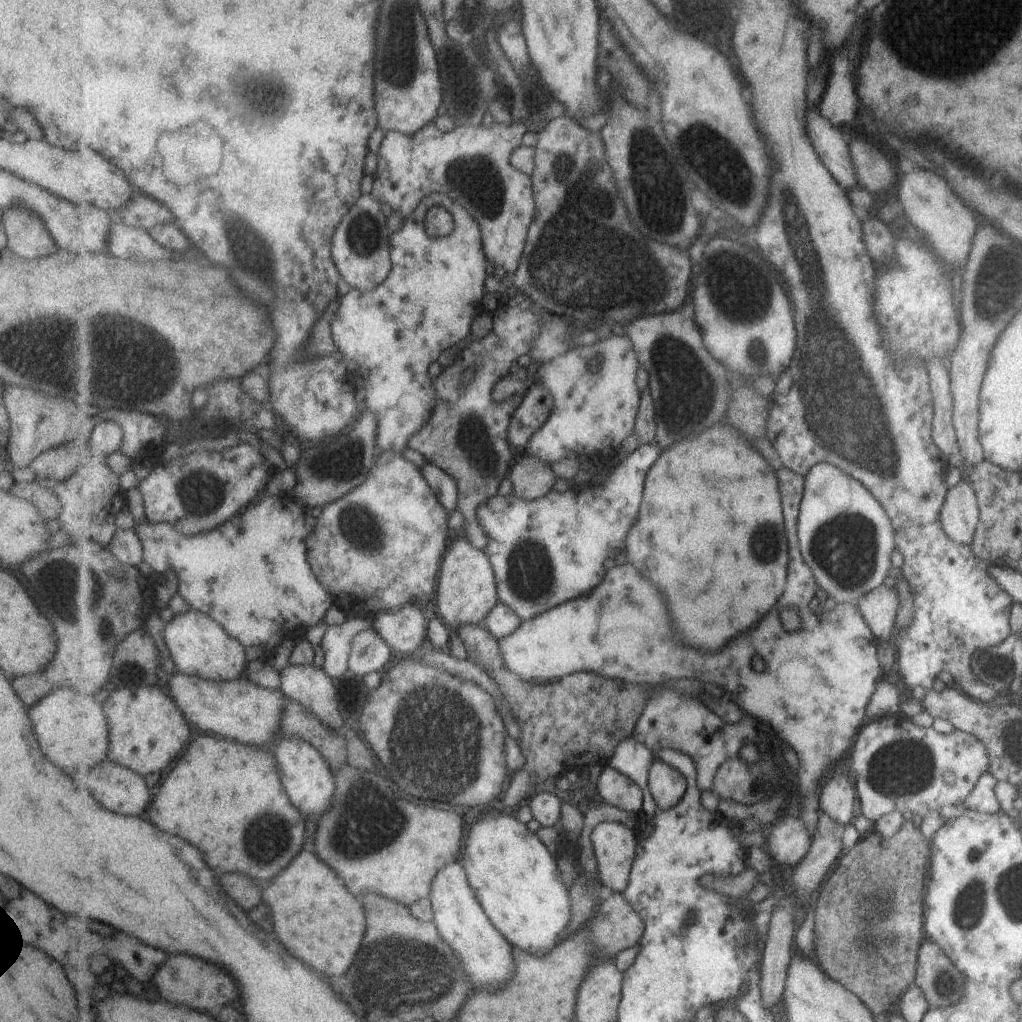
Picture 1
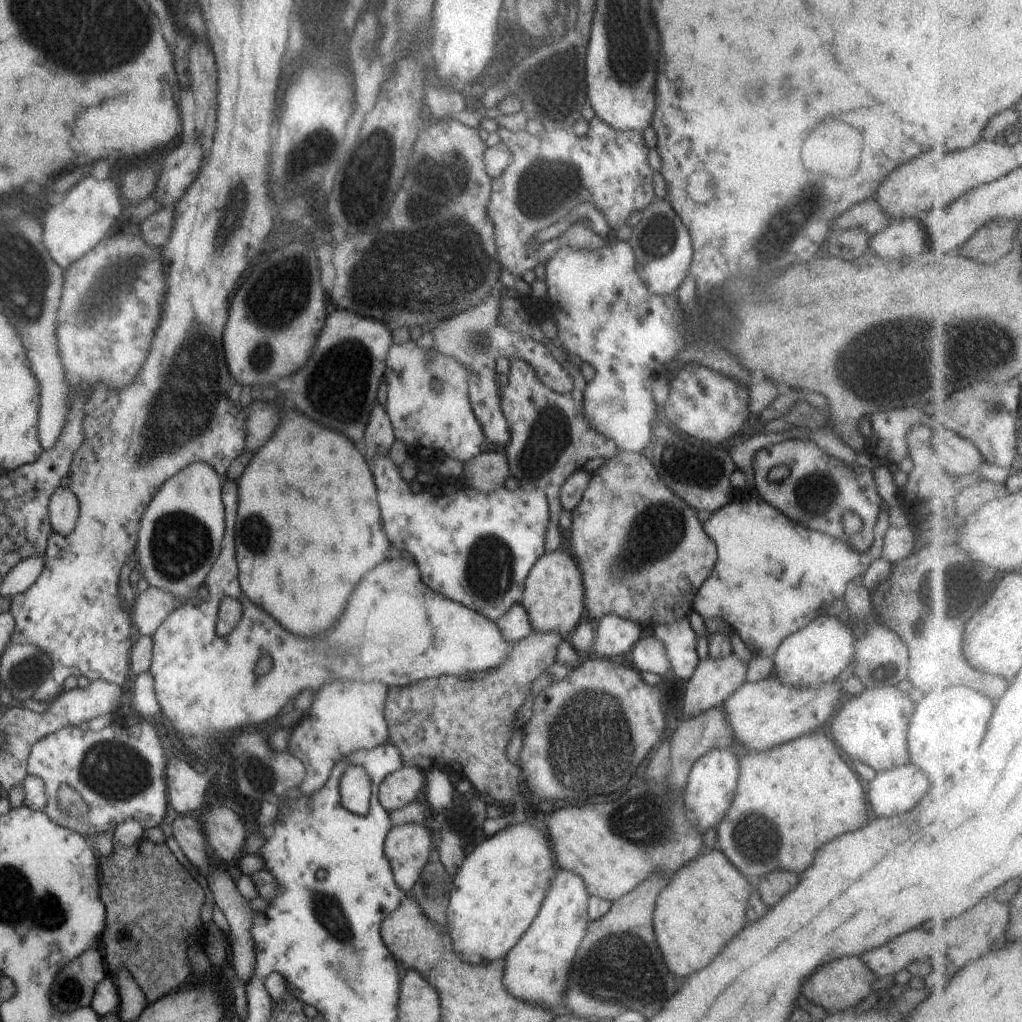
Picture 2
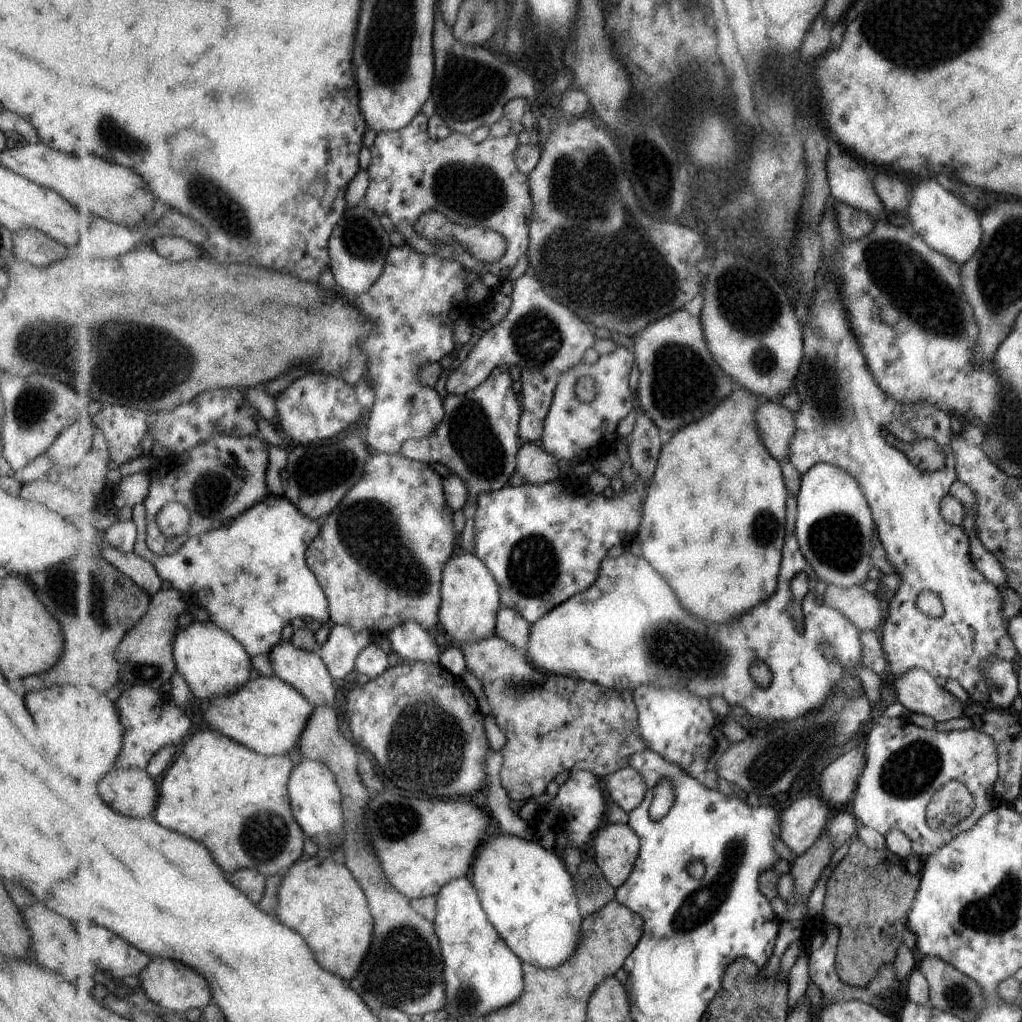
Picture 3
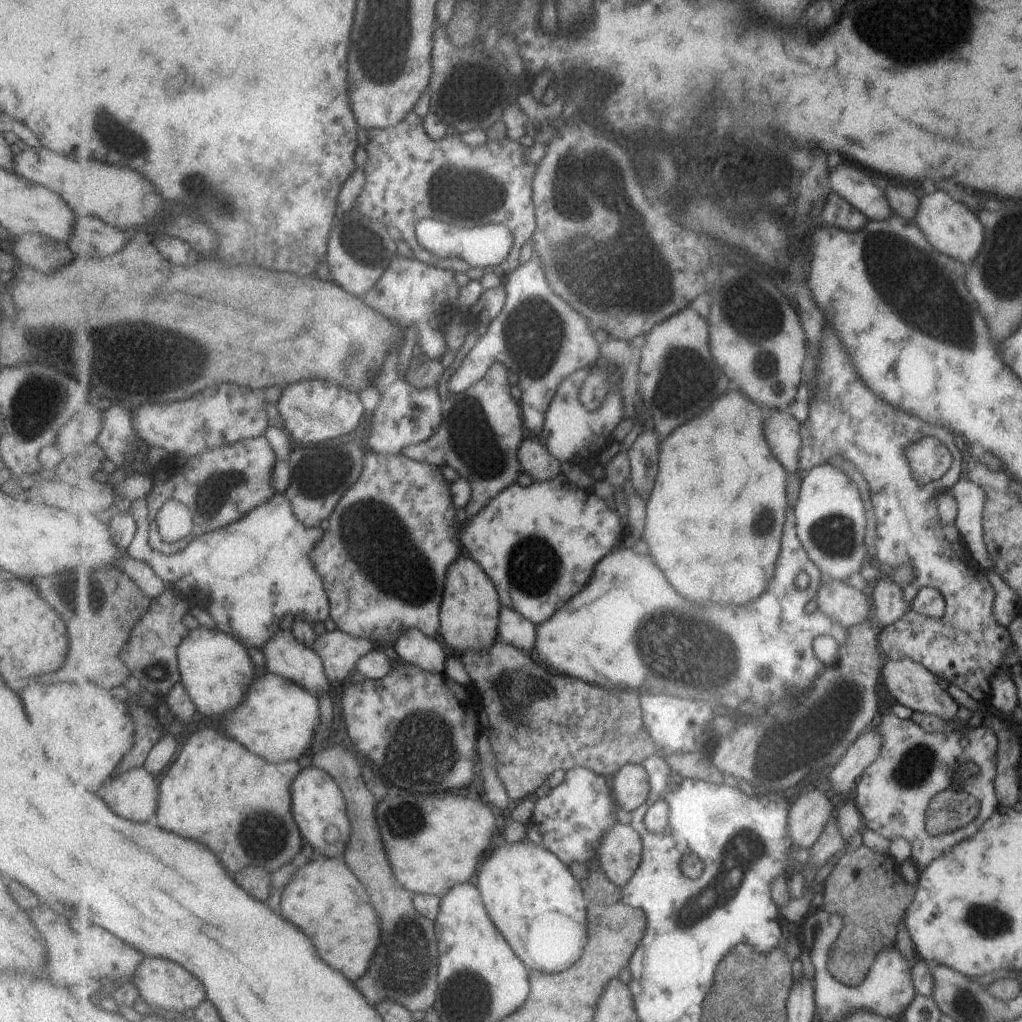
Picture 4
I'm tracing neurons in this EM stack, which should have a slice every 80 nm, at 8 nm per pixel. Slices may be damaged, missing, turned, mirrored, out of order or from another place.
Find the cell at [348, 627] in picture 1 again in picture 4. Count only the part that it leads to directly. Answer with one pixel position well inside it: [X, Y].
[340, 651]

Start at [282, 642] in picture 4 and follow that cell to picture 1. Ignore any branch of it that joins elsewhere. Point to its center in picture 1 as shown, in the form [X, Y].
[311, 686]

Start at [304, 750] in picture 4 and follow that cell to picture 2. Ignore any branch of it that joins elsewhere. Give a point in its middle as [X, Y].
[762, 714]

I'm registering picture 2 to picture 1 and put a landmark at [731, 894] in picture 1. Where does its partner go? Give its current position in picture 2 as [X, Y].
[290, 894]

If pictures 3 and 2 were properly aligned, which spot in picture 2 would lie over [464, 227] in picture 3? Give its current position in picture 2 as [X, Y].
[557, 227]

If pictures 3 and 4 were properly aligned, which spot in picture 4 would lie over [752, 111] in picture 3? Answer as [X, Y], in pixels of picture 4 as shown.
[752, 111]

